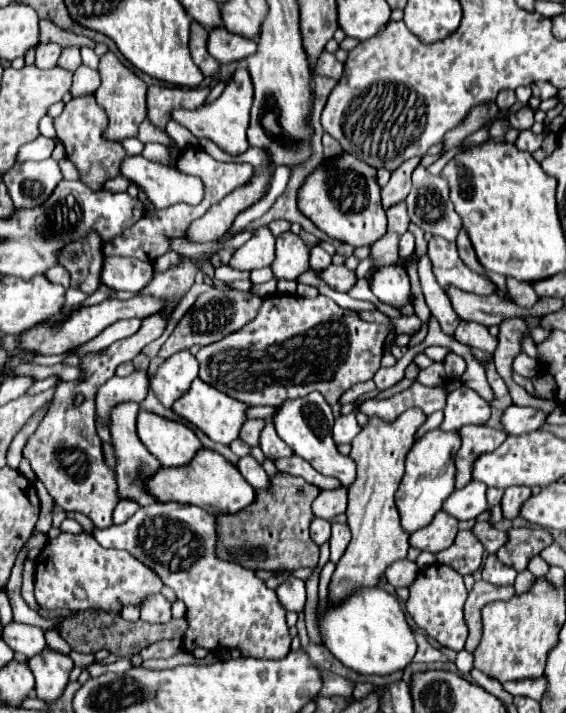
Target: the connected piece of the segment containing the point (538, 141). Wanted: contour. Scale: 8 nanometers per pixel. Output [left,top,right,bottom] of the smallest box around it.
[516,130,544,152]

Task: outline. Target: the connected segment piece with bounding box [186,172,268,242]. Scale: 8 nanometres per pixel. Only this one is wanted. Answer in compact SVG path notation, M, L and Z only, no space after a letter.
M256 172L254 178L234 192L230 192L226 198L222 198L218 204L214 204L202 218L194 220L186 232L186 236L194 242L210 242L218 240L232 224L232 220L258 202L268 188L268 176L266 172Z

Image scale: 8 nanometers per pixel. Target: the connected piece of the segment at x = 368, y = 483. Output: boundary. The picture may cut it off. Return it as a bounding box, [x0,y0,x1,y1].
[328,408,426,604]

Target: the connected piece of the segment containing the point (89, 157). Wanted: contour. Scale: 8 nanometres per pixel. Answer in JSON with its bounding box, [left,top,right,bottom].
[54,96,126,190]

